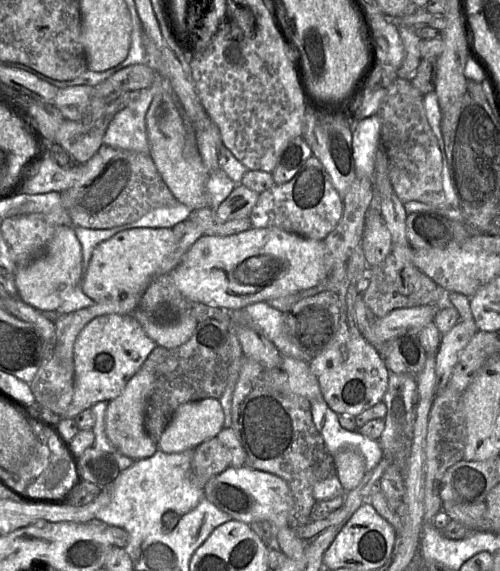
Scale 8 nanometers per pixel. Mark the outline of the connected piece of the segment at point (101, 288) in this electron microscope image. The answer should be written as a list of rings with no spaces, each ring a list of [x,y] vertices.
[[[133,228],[123,230],[100,243],[93,251],[87,271],[82,274],[83,292],[95,302],[141,295],[163,262],[174,251],[172,228]]]

